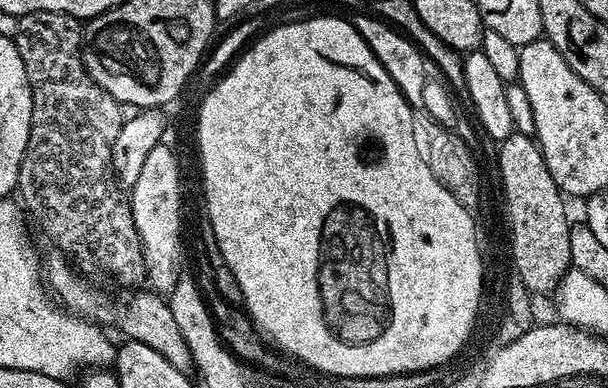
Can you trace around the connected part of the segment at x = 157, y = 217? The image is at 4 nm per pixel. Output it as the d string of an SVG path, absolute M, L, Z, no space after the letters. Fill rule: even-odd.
M160 143L148 154L138 175L138 180L131 185L130 201L135 228L143 244L147 268L147 279L153 289L160 292L171 291L174 287L177 270L175 264L181 261L176 252L176 224L178 224L178 192L176 168L170 158L172 148L167 143Z

